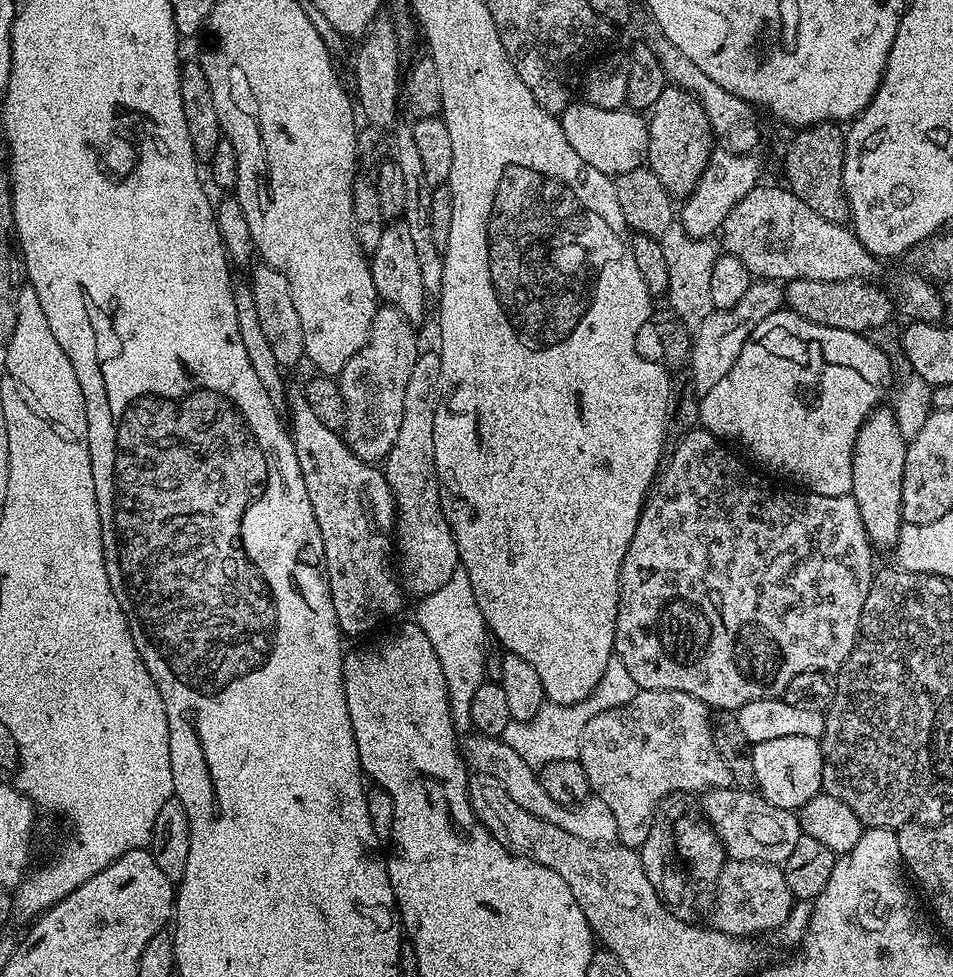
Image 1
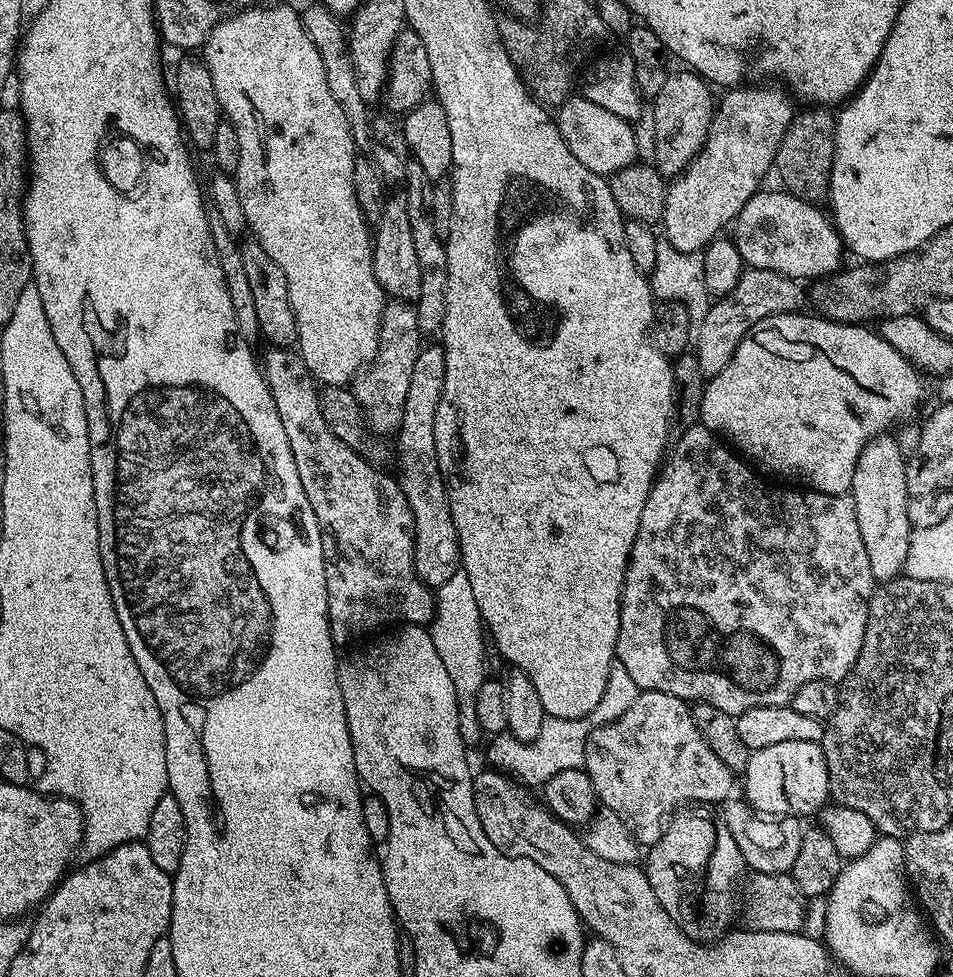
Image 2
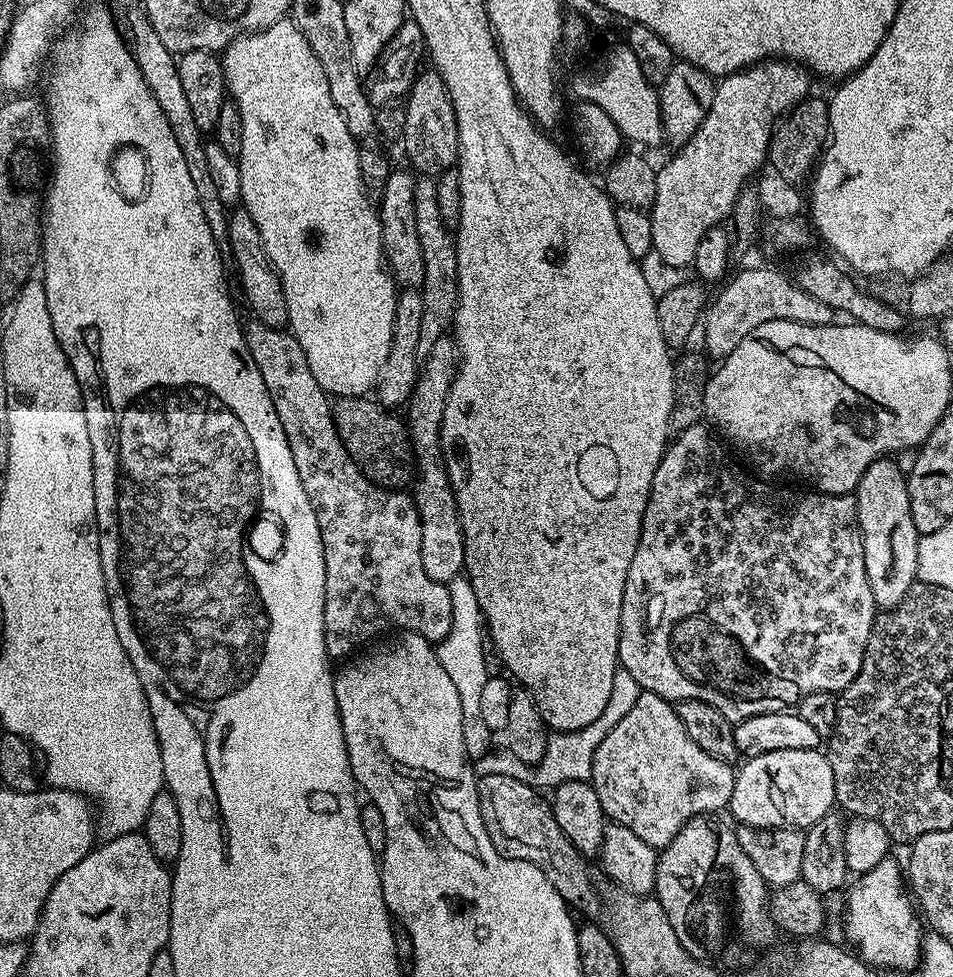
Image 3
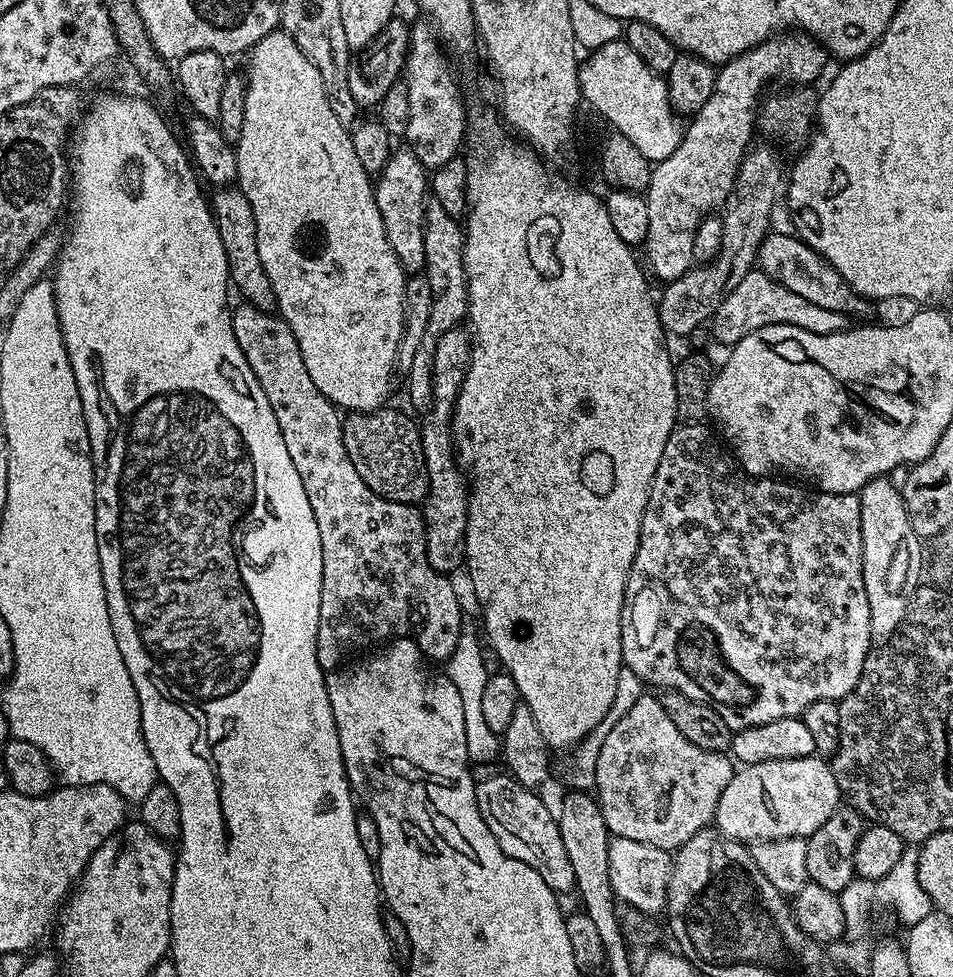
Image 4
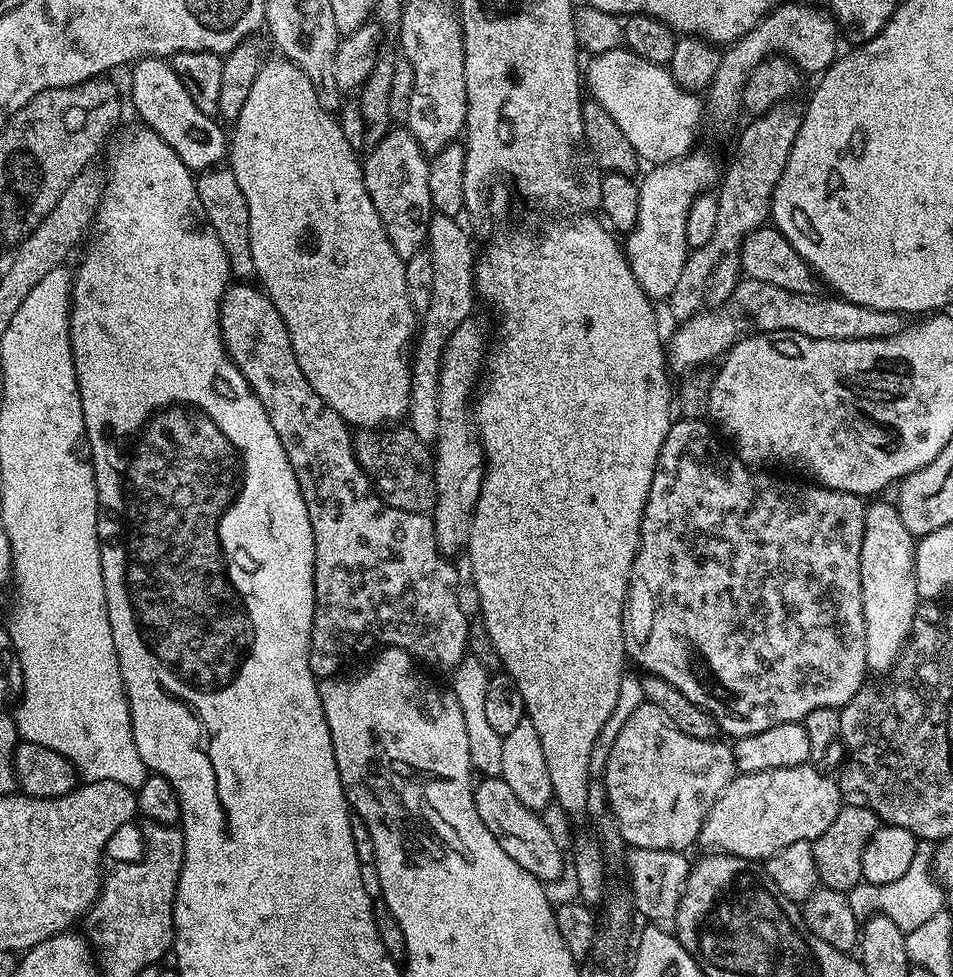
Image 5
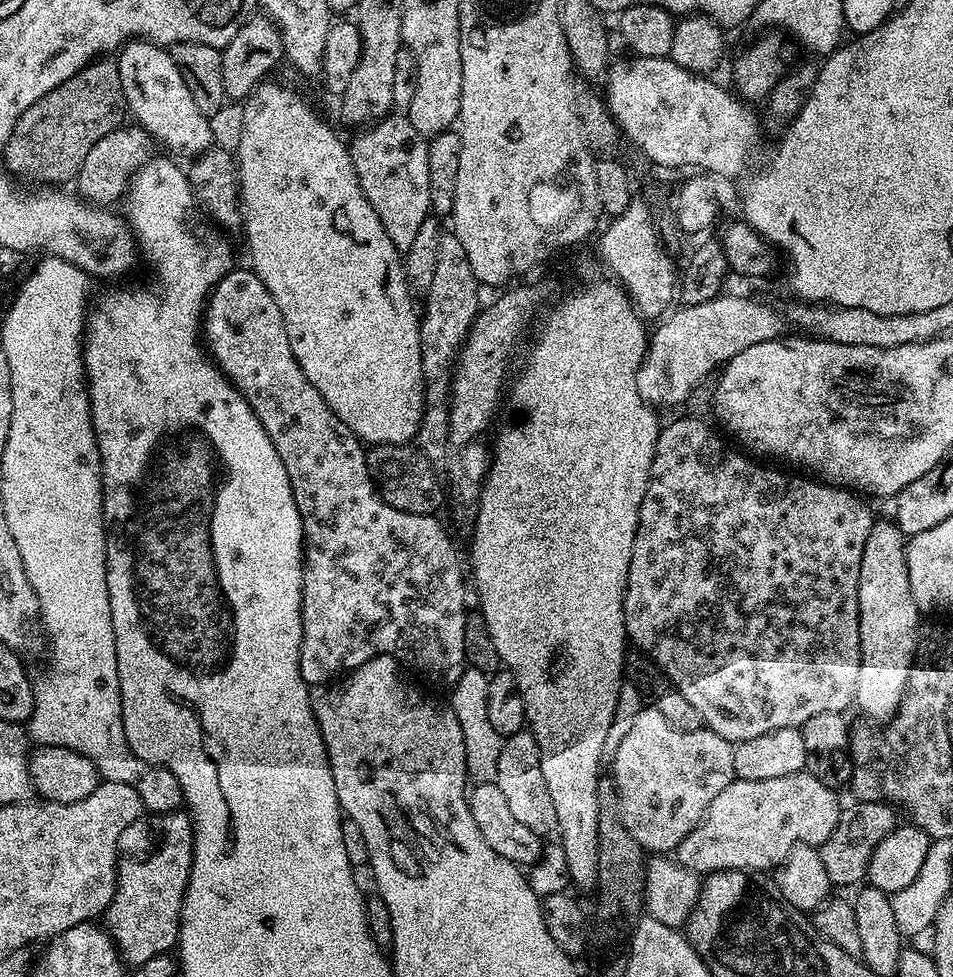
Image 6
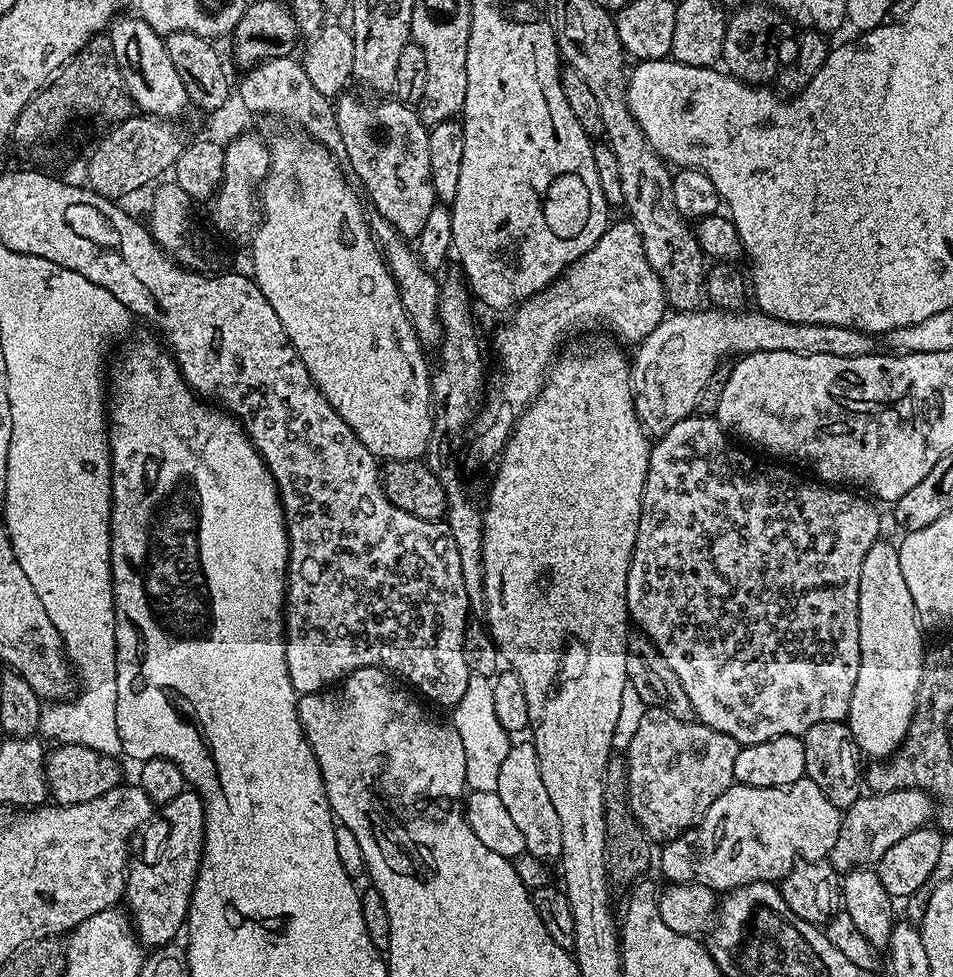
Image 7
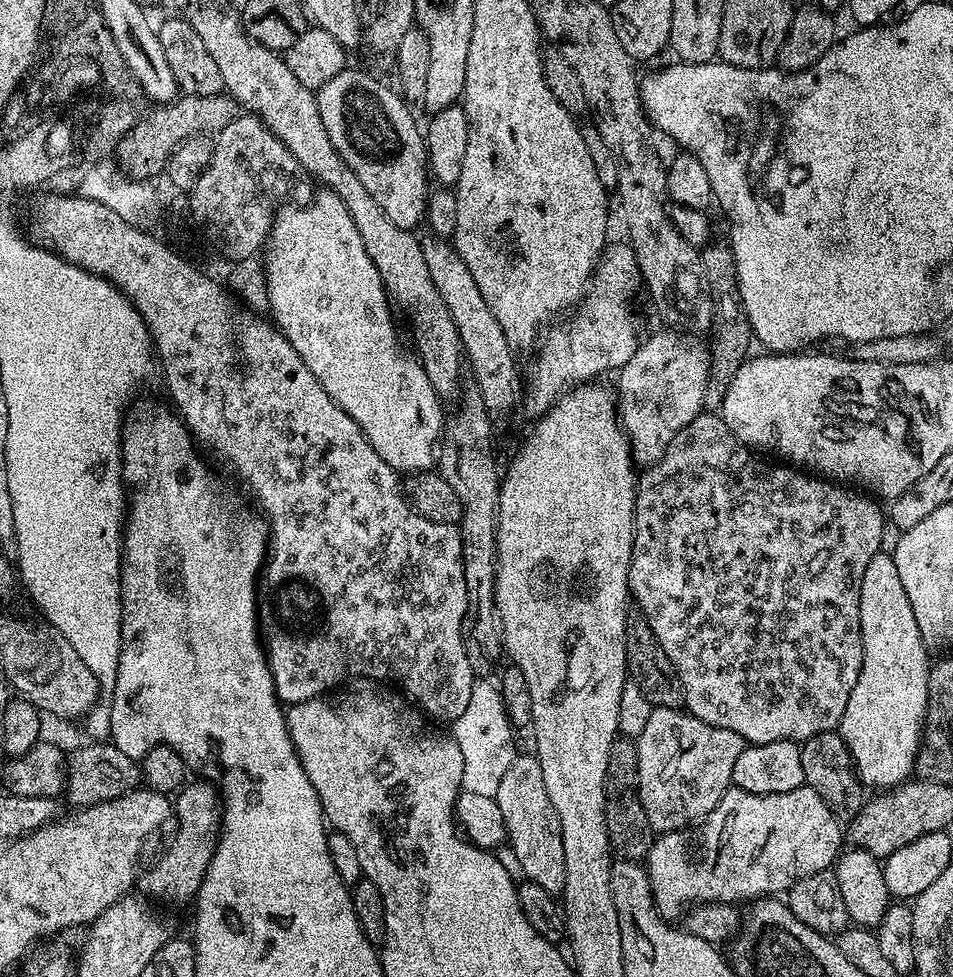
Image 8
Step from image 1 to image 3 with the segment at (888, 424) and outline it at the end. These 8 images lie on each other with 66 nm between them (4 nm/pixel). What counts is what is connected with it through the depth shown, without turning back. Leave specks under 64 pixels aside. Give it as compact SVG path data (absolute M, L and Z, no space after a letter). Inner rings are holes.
M895 459L876 460L862 474L856 491L856 509L860 533L864 539L866 578L874 594L877 609L893 608L917 583L918 542L921 535L916 531L910 514L910 494L906 475L898 468Z

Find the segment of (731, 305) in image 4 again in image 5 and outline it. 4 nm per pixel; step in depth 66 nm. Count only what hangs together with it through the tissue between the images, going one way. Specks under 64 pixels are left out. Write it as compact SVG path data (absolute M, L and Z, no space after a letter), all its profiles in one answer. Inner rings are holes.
M747 278L741 279L736 286L734 301L753 320L761 332L797 332L806 338L819 340L873 340L898 334L906 326L906 320L899 312L883 312L870 306L858 306L854 302L843 299L835 294L827 294L819 300L819 295L803 296L790 290L782 290L782 286L770 286L770 282L758 282Z

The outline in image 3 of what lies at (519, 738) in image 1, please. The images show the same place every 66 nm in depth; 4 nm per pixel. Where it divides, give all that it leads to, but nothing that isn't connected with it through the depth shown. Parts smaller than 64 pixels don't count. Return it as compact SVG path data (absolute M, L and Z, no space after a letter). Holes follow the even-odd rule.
M617 667L614 686L610 690L610 702L606 702L606 710L602 710L602 714L598 714L598 718L590 722L590 726L582 726L582 730L573 732L552 732L548 737L546 754L542 754L540 761L533 765L522 762L518 754L507 750L493 750L482 754L482 758L474 761L477 777L502 774L506 778L518 778L537 790L555 790L562 782L591 781L594 754L598 746L602 746L602 738L606 738L606 734L610 734L610 730L614 730L614 726L618 726L618 722L622 722L626 714L630 714L634 702L638 702L641 691L638 682L634 682L634 677L630 675L630 670Z

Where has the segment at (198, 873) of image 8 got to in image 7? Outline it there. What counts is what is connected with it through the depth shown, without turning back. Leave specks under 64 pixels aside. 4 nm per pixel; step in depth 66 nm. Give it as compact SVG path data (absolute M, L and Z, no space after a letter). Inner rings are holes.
M196 791L178 794L178 798L162 805L162 812L168 819L168 841L160 857L153 864L133 863L124 877L123 899L126 904L128 900L127 911L136 935L148 950L173 943L179 932L181 935L204 853L204 799Z

